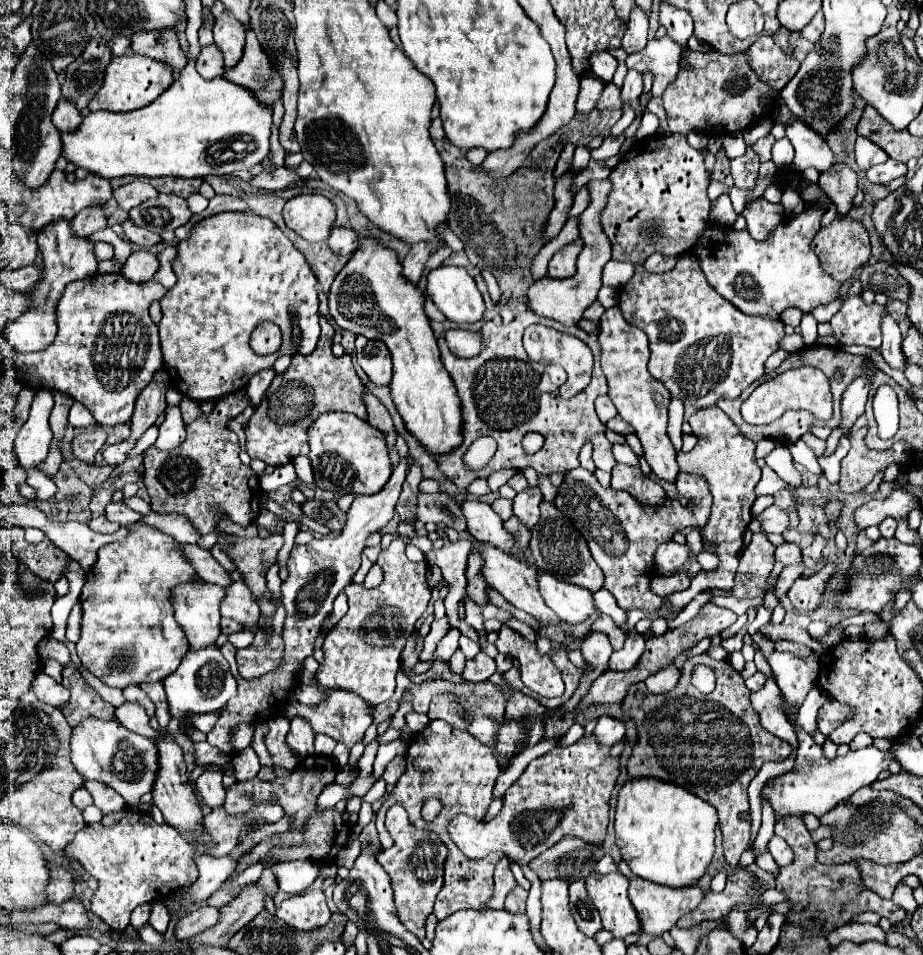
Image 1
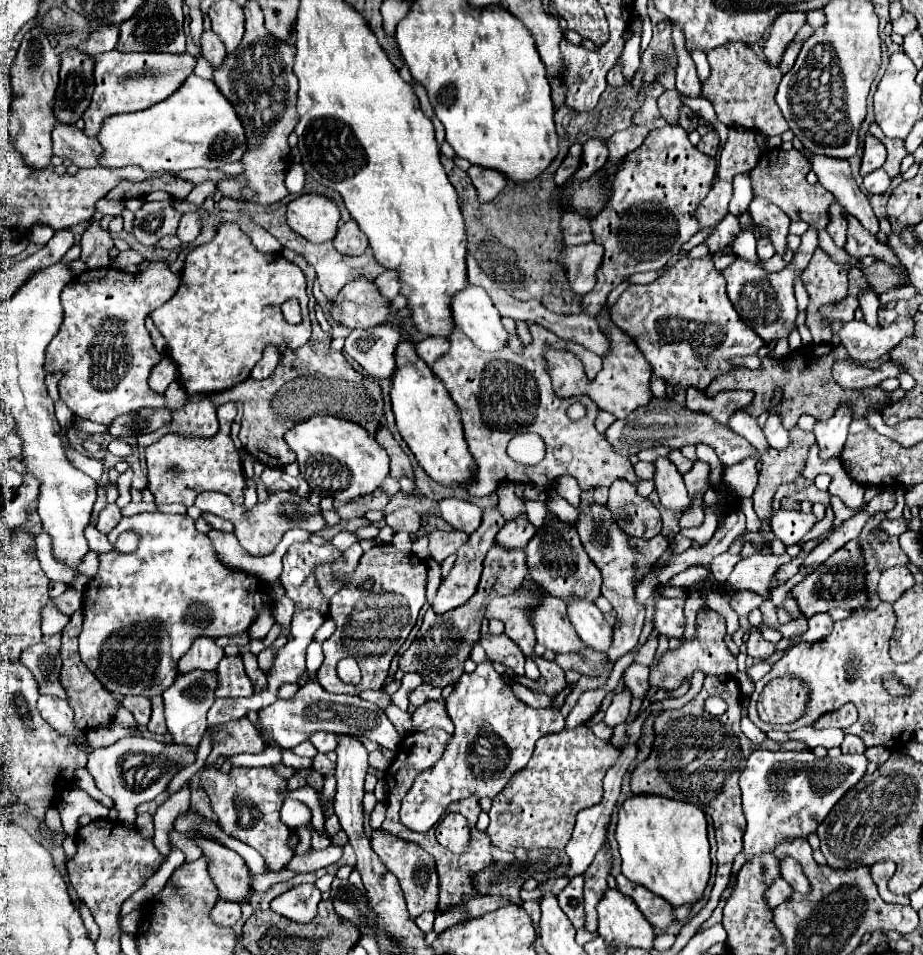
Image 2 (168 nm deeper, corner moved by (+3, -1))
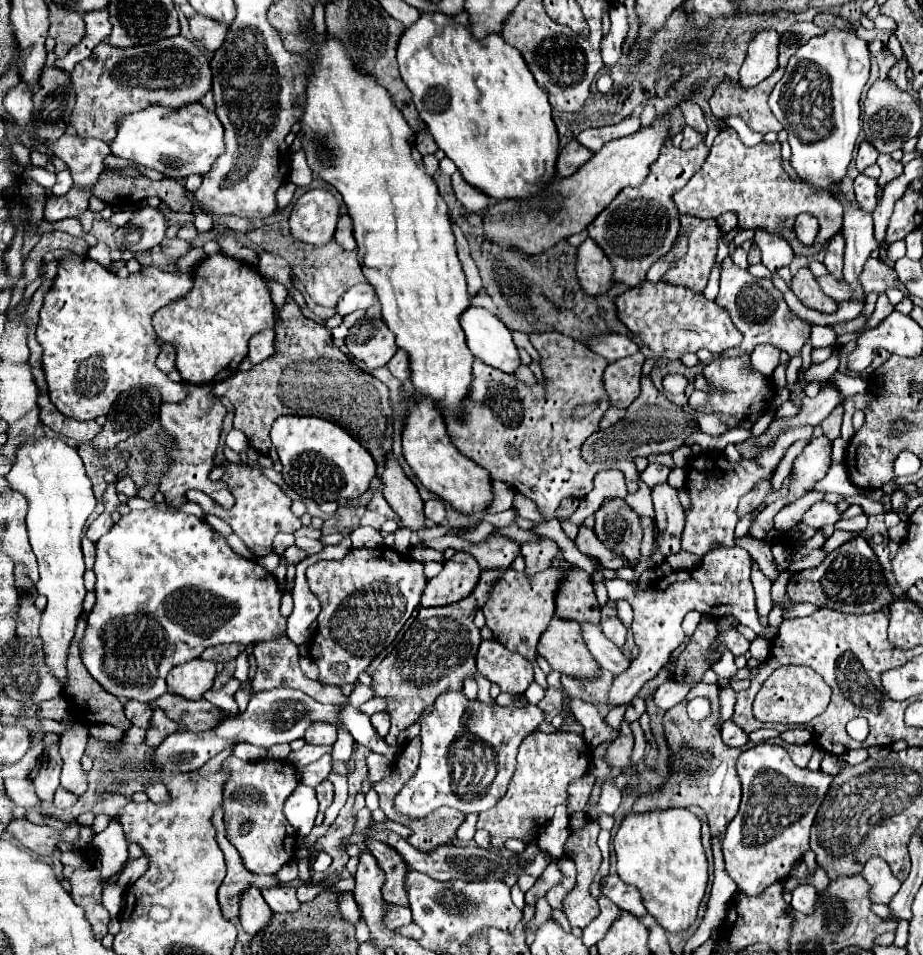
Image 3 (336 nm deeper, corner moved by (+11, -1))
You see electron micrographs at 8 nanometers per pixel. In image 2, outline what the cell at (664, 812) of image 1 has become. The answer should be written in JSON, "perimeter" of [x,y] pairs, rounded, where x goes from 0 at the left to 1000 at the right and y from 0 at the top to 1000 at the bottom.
{"perimeter":[[[685,832],[676,839],[676,843],[670,849],[667,879],[674,895],[674,916],[678,920],[715,937],[717,941],[728,946],[728,950],[752,948],[761,939],[769,920],[771,899],[765,876],[765,853],[756,845],[713,832],[691,832],[691,835]]]}

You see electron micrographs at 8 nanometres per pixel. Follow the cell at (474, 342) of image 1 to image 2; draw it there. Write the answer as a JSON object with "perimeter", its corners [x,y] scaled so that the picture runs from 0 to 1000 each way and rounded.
{"perimeter":[[[464,353],[464,355],[459,355],[459,357],[455,357],[455,359],[451,361],[451,372],[453,372],[459,380],[466,380],[466,382],[468,382],[468,380],[470,380],[477,372],[481,372],[485,365],[488,365],[488,359],[485,359],[483,355],[479,355],[479,353],[477,353],[477,355],[472,355],[472,353],[466,355],[466,353]]]}

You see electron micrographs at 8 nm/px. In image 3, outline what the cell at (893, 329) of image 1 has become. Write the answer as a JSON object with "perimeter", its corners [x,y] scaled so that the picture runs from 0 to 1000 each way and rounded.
{"perimeter":[[[895,288],[895,290],[888,290],[886,296],[888,296],[891,305],[895,309],[899,309],[904,315],[921,315],[923,313],[923,303],[914,292],[904,292],[901,288]]]}

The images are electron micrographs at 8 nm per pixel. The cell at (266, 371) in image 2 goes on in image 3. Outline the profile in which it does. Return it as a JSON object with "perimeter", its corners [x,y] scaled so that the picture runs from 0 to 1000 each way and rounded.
{"perimeter":[[[284,347],[280,351],[275,351],[275,355],[271,355],[271,370],[269,370],[269,378],[273,382],[284,380],[286,376],[290,376],[297,368],[297,347]]]}

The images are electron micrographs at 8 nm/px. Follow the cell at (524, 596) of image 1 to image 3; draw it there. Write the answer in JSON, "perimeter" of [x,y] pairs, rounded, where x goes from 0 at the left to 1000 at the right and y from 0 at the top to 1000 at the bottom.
{"perimeter":[[[600,644],[583,671],[583,686],[587,686],[598,701],[611,707],[626,711],[648,709],[650,698],[635,682],[628,667],[628,654],[624,650]]]}

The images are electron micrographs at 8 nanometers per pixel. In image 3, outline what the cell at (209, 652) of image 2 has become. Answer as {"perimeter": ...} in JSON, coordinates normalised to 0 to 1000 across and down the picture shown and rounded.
{"perimeter":[[[212,688],[204,694],[197,694],[184,701],[184,707],[180,713],[186,726],[197,728],[199,732],[212,734],[212,732],[219,732],[219,728],[228,721],[232,707],[234,707],[234,694]]]}

